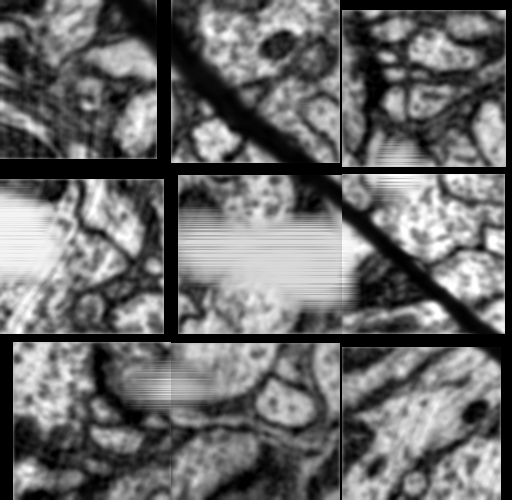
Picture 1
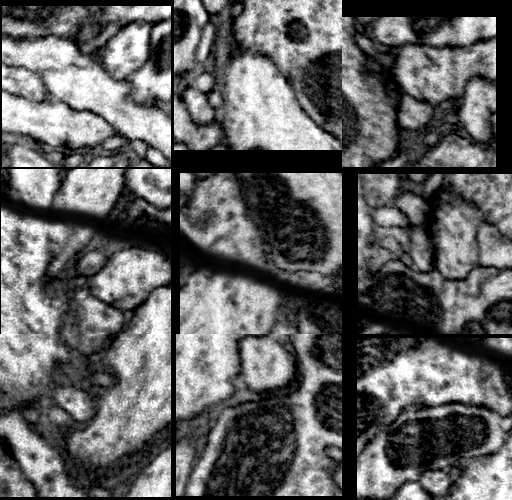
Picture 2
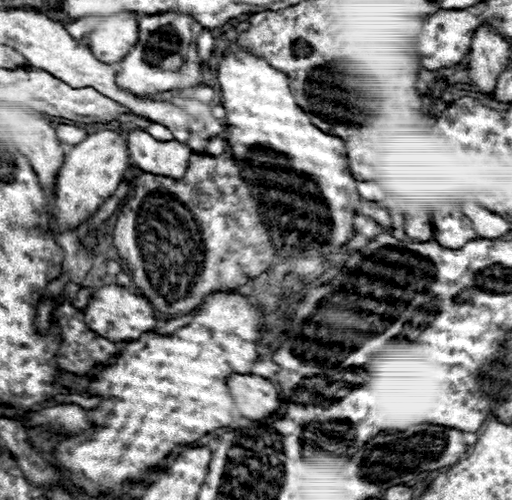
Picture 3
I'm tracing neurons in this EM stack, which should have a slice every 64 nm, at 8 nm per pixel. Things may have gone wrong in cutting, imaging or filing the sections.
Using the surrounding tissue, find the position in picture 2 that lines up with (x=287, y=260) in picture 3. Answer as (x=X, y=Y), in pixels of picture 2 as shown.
(x=286, y=270)

